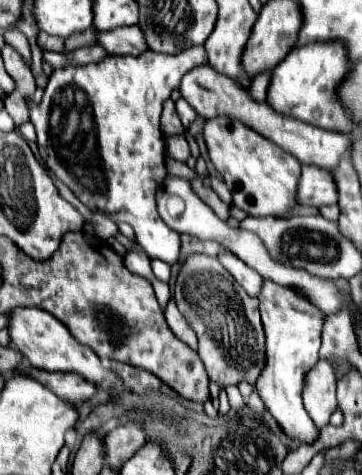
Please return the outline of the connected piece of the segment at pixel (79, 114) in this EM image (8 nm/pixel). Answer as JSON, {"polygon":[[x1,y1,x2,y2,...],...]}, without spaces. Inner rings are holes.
{"polygon":[[195,45,179,55,159,55,159,53,153,53,153,51,145,51,141,57,105,57,101,63,89,63,89,65,79,65,79,67,65,67,65,69,55,69,49,77,49,83,47,83,47,89,45,89,45,95,39,103,35,101,29,101,27,99,27,107,29,107,29,117,31,117,31,123,35,125,35,131,37,131,37,145,39,145,39,155,43,159,43,163,55,173,57,179,61,179,73,193,75,197,87,205,91,211,97,211,97,213,103,213,105,217,113,219,115,223,129,223,133,229,135,229,135,239,137,243,143,247,143,251,151,257,151,259,161,259,169,265,177,263,179,261,179,251,181,251,181,237,177,231,171,231,167,229,167,225,163,223,163,219,159,219,159,213,157,213,157,201,155,201,155,193,157,189,163,185,165,177,167,177,167,169,165,169,165,135,161,131,161,125,159,125,159,115,161,115,161,105,163,101,171,95,171,91,179,85,181,77,191,71,193,67,197,67,197,63,205,63,207,59,207,53,205,53,205,47,203,45]]}

